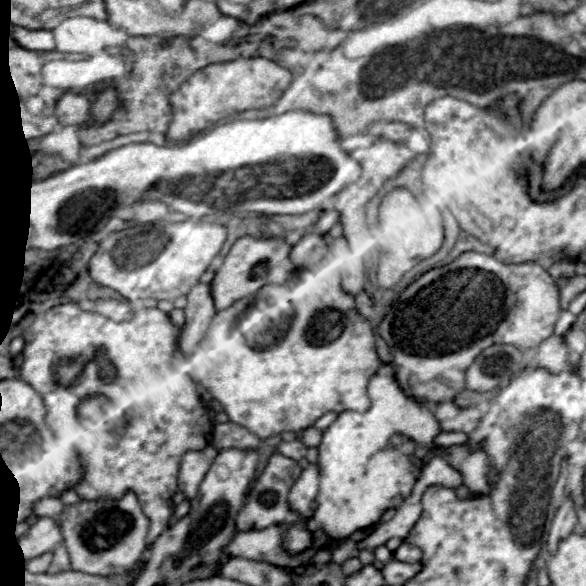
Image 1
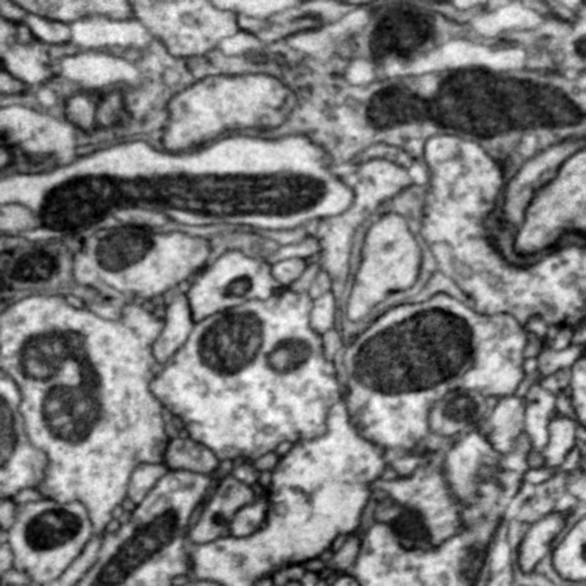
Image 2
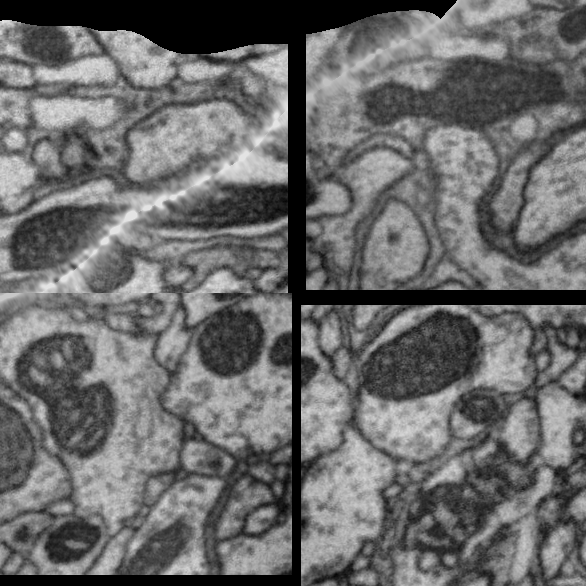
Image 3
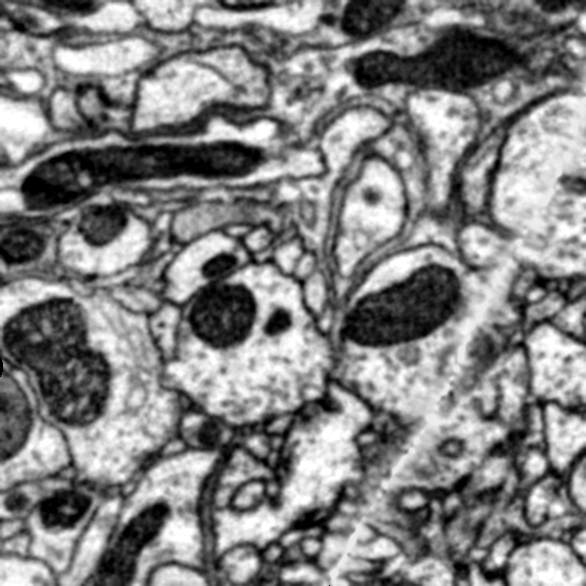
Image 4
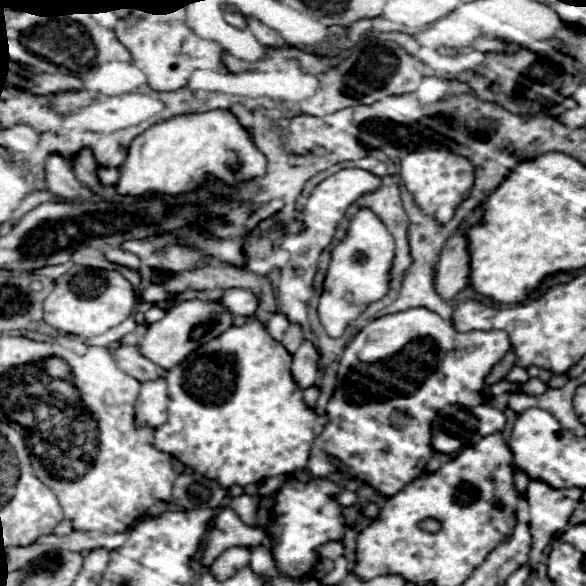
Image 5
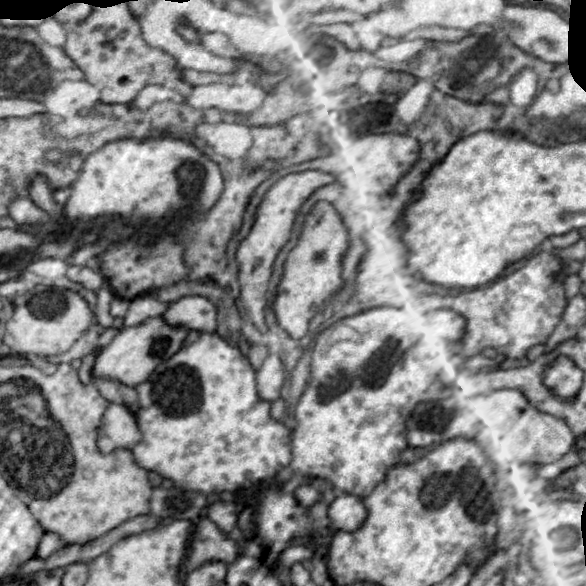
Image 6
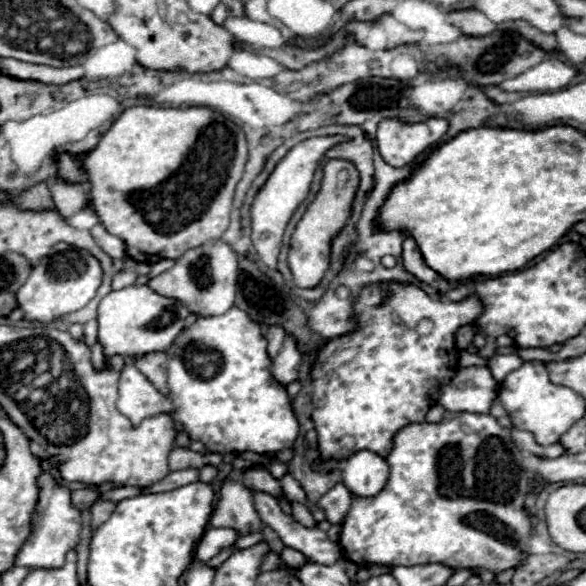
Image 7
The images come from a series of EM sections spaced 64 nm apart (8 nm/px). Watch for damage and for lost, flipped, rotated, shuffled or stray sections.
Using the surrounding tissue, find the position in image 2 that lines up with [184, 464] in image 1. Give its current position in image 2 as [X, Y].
[136, 471]

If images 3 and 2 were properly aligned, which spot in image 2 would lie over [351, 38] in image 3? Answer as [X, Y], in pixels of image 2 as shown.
[374, 33]

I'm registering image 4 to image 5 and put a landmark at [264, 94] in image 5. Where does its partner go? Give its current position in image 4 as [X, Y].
[267, 34]

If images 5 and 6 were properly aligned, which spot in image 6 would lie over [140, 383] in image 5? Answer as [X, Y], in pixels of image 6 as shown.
[109, 396]

